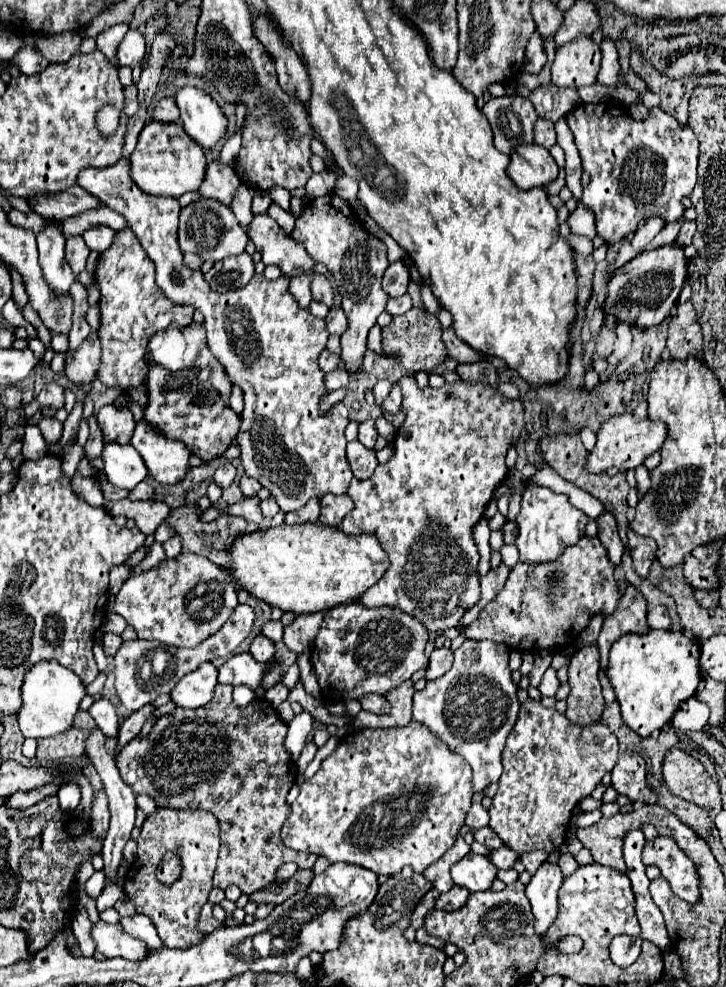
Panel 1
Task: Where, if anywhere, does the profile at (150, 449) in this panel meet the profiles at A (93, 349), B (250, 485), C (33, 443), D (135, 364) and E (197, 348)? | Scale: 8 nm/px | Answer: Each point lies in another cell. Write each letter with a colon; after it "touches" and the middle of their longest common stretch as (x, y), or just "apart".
A: apart
B: apart
C: apart
D: apart
E: touches (168, 437)

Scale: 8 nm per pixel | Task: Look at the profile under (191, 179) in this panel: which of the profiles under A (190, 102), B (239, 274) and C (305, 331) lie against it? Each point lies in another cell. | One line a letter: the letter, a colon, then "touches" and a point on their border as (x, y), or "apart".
A: touches (191, 137)
B: apart
C: touches (141, 188)

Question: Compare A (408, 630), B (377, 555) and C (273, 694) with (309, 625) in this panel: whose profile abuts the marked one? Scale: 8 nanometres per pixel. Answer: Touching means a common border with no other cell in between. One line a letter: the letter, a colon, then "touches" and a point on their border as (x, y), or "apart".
A: touches (317, 632)
B: touches (310, 612)
C: apart

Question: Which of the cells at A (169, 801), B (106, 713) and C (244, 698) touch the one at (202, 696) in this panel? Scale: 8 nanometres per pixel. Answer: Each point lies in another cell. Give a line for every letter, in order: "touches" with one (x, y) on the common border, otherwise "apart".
A: touches (202, 705)
B: apart
C: apart

